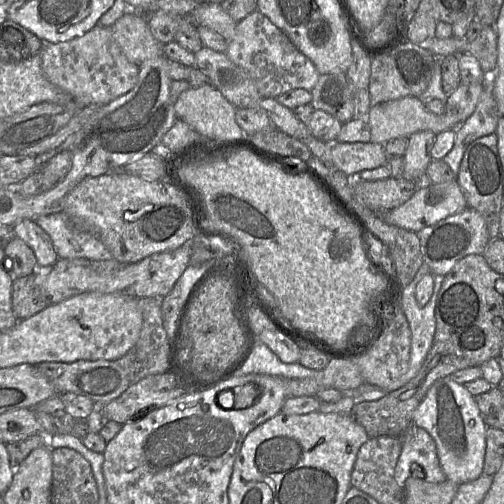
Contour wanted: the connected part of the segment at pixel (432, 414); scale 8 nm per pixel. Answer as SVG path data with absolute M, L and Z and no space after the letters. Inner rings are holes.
M450 376L437 380L414 411L413 424L427 431L433 438L447 480L461 485L483 474L488 426L475 397L464 385L453 381Z

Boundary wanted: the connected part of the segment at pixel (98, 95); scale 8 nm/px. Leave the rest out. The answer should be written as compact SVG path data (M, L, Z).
M94 26L82 36L58 43L43 43L41 68L45 77L68 93L80 108L105 105L129 92L137 82L139 66L130 62L112 37L111 26Z

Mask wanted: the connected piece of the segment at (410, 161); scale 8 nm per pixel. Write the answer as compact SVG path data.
M421 131L412 134L408 138L408 146L404 154L403 178L414 181L426 169L432 161L431 151L436 135L431 131Z

